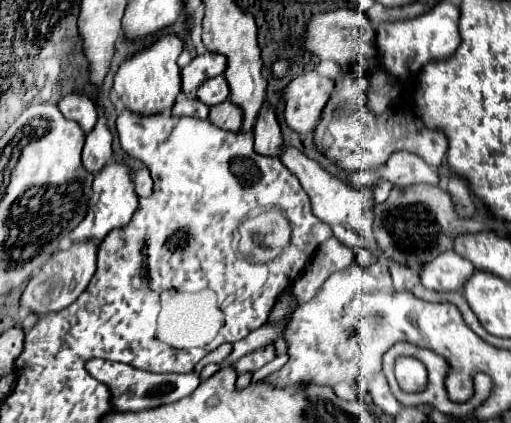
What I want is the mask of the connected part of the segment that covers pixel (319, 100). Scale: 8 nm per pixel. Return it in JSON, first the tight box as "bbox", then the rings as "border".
{"bbox":[284,71,334,133],"border":[[[316,71],[302,73],[286,87],[284,119],[298,133],[314,131],[328,97],[334,93],[334,79],[322,77]]]}

